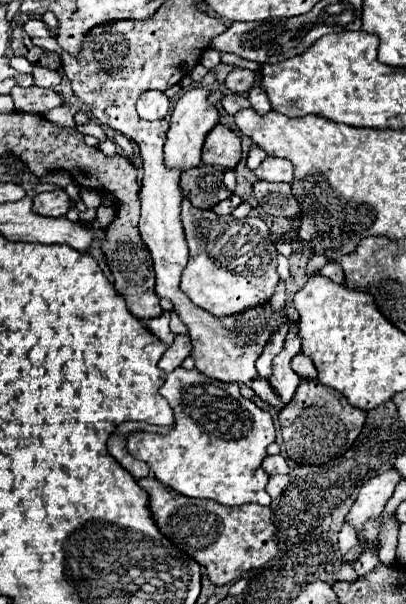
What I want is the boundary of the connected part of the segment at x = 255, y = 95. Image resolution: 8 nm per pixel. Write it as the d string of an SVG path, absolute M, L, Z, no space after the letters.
M254 86L250 92L248 92L248 102L250 102L250 106L258 112L258 114L266 114L266 112L270 112L270 102L268 102L268 98L266 98L266 92L260 88L260 86Z

